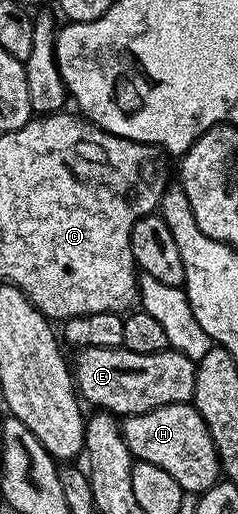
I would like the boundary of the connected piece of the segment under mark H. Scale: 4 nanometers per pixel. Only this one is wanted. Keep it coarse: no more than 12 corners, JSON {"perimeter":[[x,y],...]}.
{"perimeter":[[193,404],[123,417],[131,459],[164,468],[187,495],[222,474]]}

